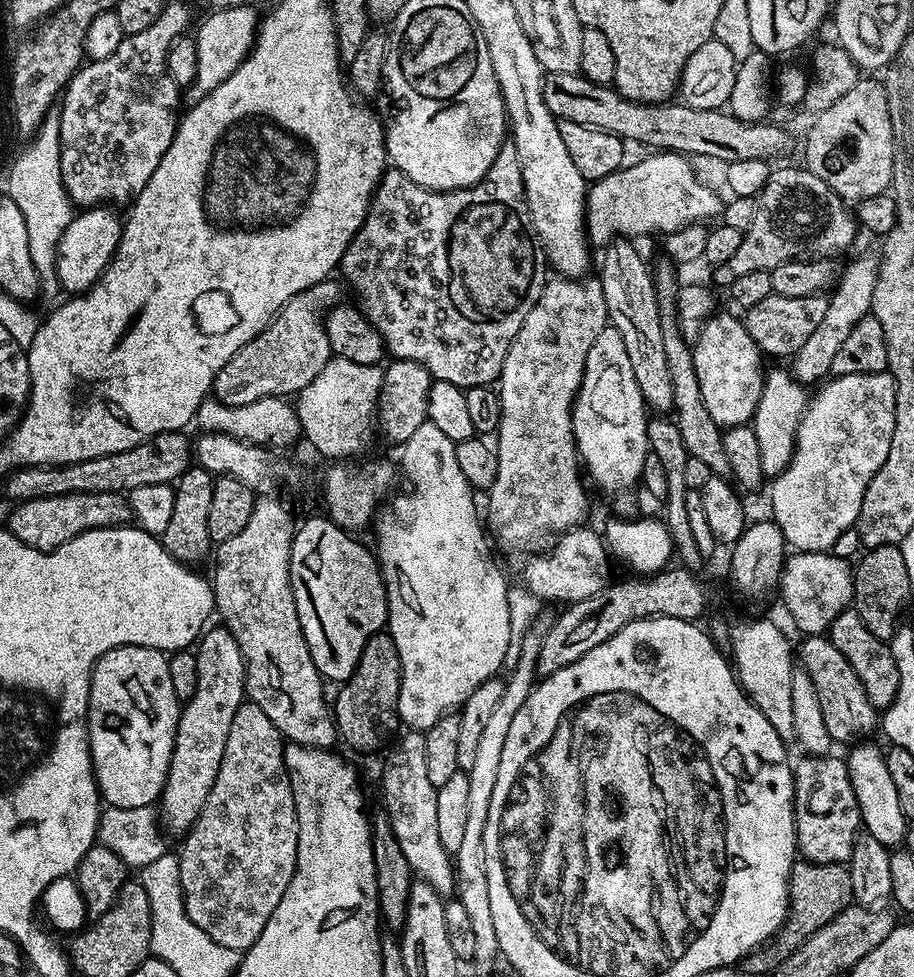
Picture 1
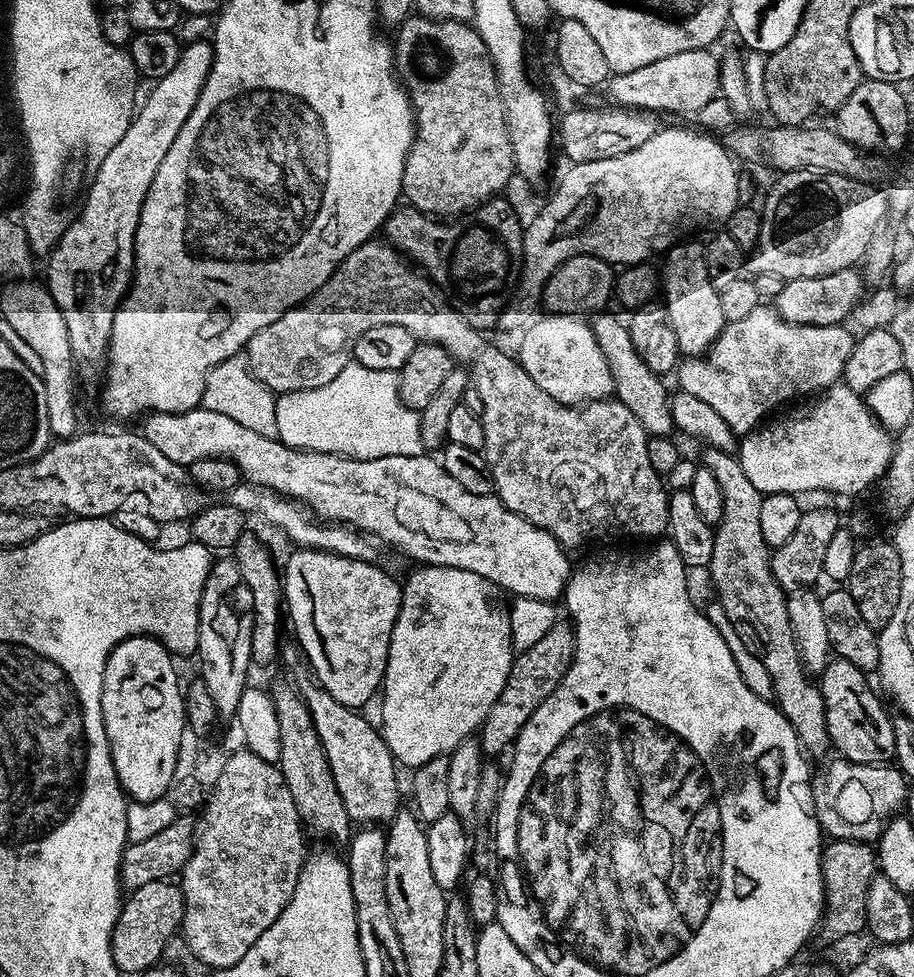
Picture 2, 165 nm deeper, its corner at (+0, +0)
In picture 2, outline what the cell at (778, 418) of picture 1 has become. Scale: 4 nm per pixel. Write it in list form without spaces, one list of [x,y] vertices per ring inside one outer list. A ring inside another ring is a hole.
[[[837,382],[801,404],[804,404],[801,408],[796,408],[785,416],[777,415],[772,418],[777,420],[769,419],[761,423],[739,441],[738,459],[742,470],[746,470],[746,478],[750,478],[750,483],[758,486],[758,490],[765,494],[841,492],[844,496],[852,496],[855,492],[866,491],[871,484],[872,488],[887,469],[894,440],[888,429],[876,421],[876,417],[868,409],[865,397],[850,390],[850,386]]]

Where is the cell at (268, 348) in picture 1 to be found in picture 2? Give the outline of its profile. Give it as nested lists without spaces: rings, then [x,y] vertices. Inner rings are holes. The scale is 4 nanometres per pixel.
[[[373,238],[367,240],[362,246],[358,246],[332,271],[332,277],[313,296],[309,296],[304,303],[296,304],[290,310],[286,310],[286,314],[274,318],[274,322],[270,322],[270,326],[262,326],[262,330],[258,330],[253,334],[246,345],[249,370],[258,382],[264,384],[275,394],[314,390],[318,386],[326,386],[326,382],[331,382],[353,359],[352,351],[358,342],[358,338],[362,338],[362,334],[366,334],[366,330],[374,330],[374,326],[406,326],[406,330],[410,330],[410,334],[414,334],[417,342],[440,344],[442,350],[446,350],[452,355],[453,361],[457,365],[470,366],[470,386],[474,390],[478,390],[478,398],[482,398],[482,410],[478,413],[484,427],[484,447],[482,451],[486,462],[490,462],[490,474],[494,474],[494,486],[496,487],[494,495],[515,514],[520,514],[527,522],[548,531],[563,549],[580,548],[583,544],[590,543],[591,540],[604,540],[607,536],[656,536],[652,538],[660,538],[669,531],[669,493],[662,483],[662,477],[654,470],[654,466],[650,466],[650,457],[648,457],[646,451],[648,432],[642,430],[642,422],[638,422],[638,418],[634,418],[634,414],[630,414],[630,410],[626,410],[626,406],[622,401],[609,398],[606,400],[590,400],[583,406],[573,406],[550,398],[550,394],[546,394],[546,390],[542,390],[542,386],[538,386],[538,382],[534,382],[534,378],[530,378],[530,374],[526,374],[526,370],[520,365],[519,359],[513,353],[511,356],[510,353],[503,352],[498,345],[491,344],[484,337],[487,335],[481,329],[474,327],[469,320],[462,318],[462,314],[458,314],[458,310],[452,308],[443,292],[424,275],[419,267],[409,263],[401,253],[397,252],[391,244],[383,239]]]

